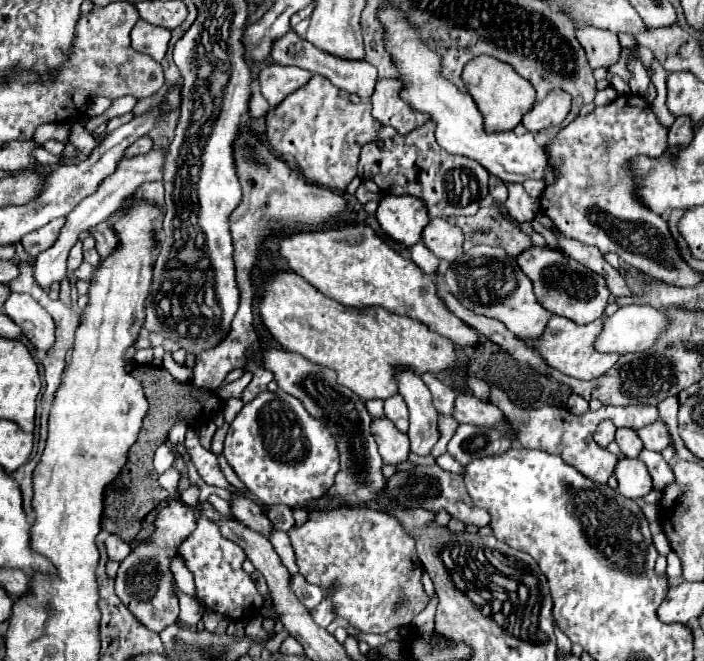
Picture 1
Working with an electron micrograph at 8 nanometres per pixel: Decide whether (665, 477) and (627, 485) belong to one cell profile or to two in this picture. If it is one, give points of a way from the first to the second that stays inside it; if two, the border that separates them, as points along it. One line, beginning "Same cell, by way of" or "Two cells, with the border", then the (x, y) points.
Two cells, with the border (638, 458), (640, 459), (640, 461), (643, 461), (646, 464), (646, 467), (648, 468), (650, 475), (652, 476), (653, 489)

